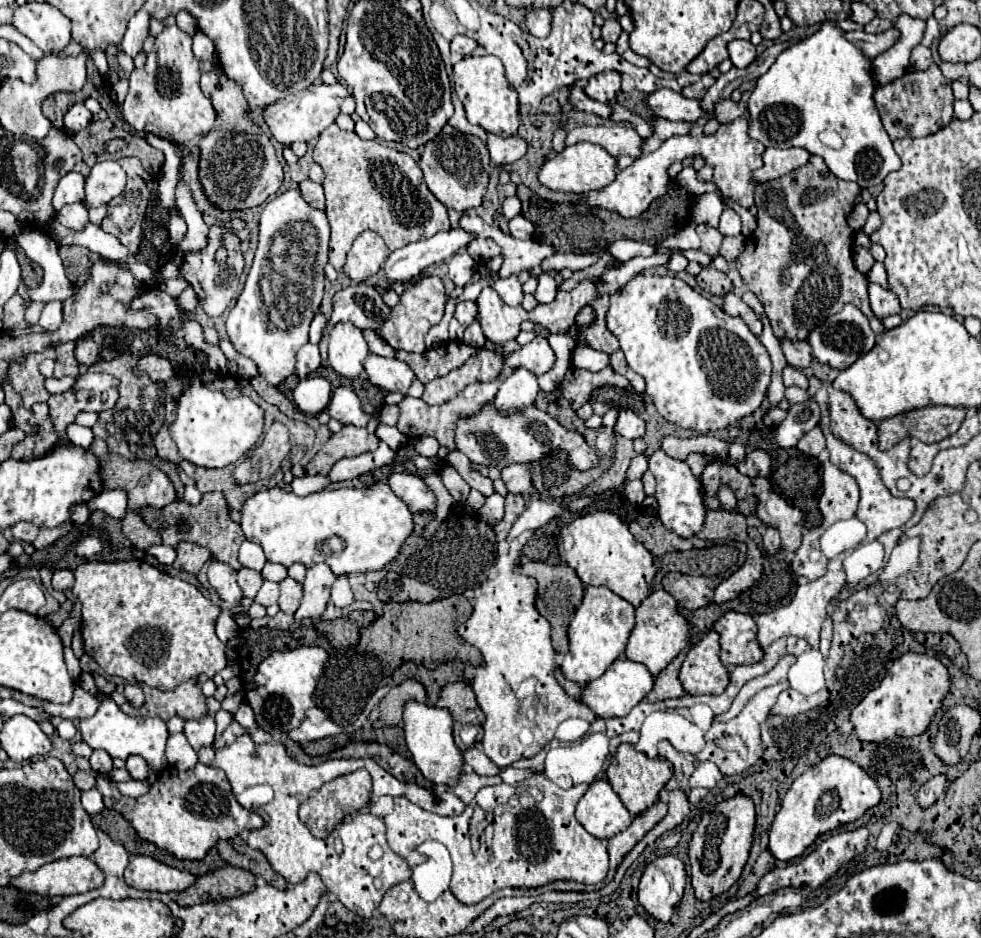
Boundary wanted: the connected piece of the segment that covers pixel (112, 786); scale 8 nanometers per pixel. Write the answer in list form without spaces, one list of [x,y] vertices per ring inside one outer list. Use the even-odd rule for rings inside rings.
[[[197,764],[181,774],[169,766],[157,776],[151,790],[137,800],[119,794],[117,784],[109,782],[103,774],[97,776],[97,790],[103,794],[105,806],[123,814],[139,838],[157,844],[181,860],[203,860],[217,840],[231,840],[245,830],[255,830],[265,824],[259,814],[245,810],[235,800],[225,772],[215,766]]]

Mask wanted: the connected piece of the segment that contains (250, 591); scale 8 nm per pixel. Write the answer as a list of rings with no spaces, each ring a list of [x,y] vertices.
[[[241,568],[237,572],[237,582],[239,582],[243,592],[242,600],[244,605],[250,606],[259,588],[261,588],[261,574],[251,570],[251,568]]]

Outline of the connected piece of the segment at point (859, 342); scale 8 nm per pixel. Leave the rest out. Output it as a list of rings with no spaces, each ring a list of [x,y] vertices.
[[[847,304],[839,314],[835,314],[831,320],[825,320],[821,326],[817,326],[807,342],[813,348],[813,356],[821,362],[821,364],[829,364],[831,368],[837,370],[845,370],[849,368],[859,356],[867,354],[875,342],[877,342],[877,334],[871,330],[867,316],[853,304]]]

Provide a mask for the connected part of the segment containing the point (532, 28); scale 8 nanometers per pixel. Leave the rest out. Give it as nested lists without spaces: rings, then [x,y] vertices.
[[[545,8],[539,10],[529,10],[527,20],[525,20],[529,32],[537,38],[545,38],[551,32],[551,12]]]

